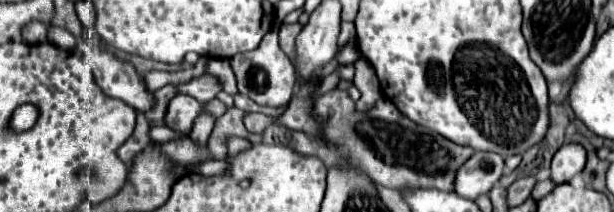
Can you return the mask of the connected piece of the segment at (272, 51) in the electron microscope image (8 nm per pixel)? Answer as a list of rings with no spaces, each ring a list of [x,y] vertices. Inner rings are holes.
[[[278,23],[264,35],[262,43],[254,51],[234,55],[230,59],[230,65],[234,69],[234,75],[238,81],[238,91],[242,95],[250,97],[258,105],[270,105],[270,107],[288,105],[290,95],[292,95],[292,87],[296,83],[296,71],[294,71],[292,61],[278,47]]]

